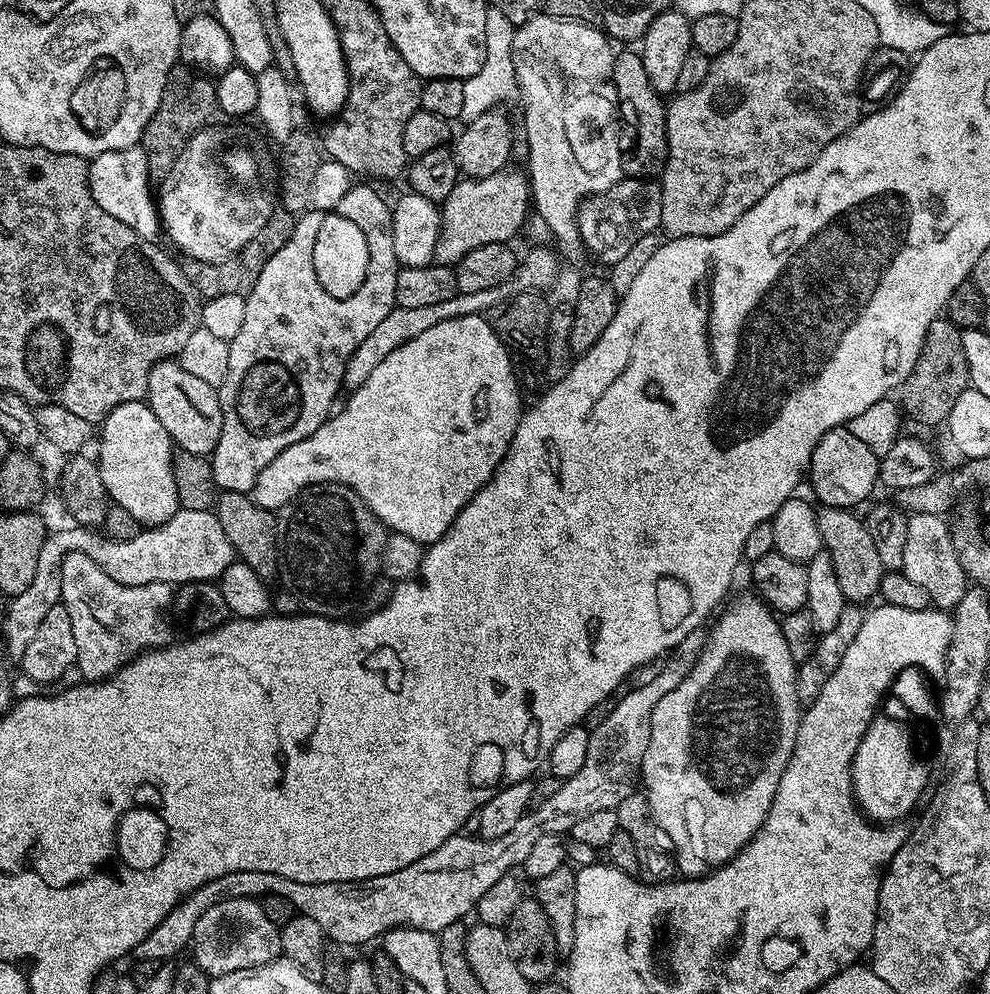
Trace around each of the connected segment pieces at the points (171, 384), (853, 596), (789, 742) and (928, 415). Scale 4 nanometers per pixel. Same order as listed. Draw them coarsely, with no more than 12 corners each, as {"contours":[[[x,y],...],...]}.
{"contours":[[[175,359],[150,370],[146,403],[176,448],[211,457],[220,393]],[[846,508],[816,522],[845,601],[864,606],[886,570],[871,528]],[[755,594],[650,718],[659,831],[719,866],[766,822],[802,715]],[[937,318],[902,385],[902,408],[943,425],[970,387],[961,329]]]}

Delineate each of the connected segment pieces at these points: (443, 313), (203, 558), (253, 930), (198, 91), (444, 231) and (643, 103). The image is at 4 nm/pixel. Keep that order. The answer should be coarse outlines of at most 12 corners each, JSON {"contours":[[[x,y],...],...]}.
{"contours":[[[532,248],[504,284],[418,310],[393,308],[346,362],[362,386],[398,346],[450,318],[491,313],[517,292],[543,293],[559,258]],[[180,508],[134,538],[49,531],[30,586],[7,601],[20,661],[81,552],[122,586],[216,582],[237,559],[212,510]],[[230,898],[194,926],[191,959],[209,978],[281,955],[260,900]],[[180,62],[141,136],[158,202],[204,124],[216,85]],[[523,171],[457,180],[435,263],[508,244],[528,212]],[[639,51],[615,53],[619,115],[636,141],[625,177],[659,177],[668,157],[666,104]]]}

